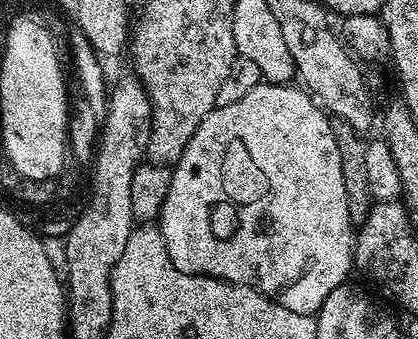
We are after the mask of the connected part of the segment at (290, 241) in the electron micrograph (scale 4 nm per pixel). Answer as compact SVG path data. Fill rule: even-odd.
M260 82L241 98L241 102L233 102L233 106L221 106L211 111L197 126L193 138L189 138L189 146L181 154L181 158L171 168L169 190L163 199L159 211L157 227L163 236L169 258L177 270L190 276L215 276L218 280L228 280L231 284L244 284L256 288L264 296L278 297L278 292L291 288L295 284L296 312L308 314L318 313L320 306L333 294L337 286L341 286L353 272L353 225L347 209L345 181L341 179L341 150L337 150L337 138L331 129L328 113L302 87L294 83L268 84Z

